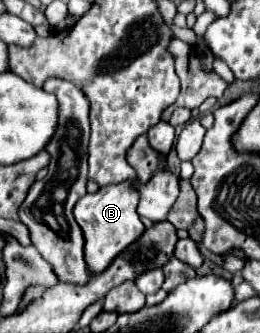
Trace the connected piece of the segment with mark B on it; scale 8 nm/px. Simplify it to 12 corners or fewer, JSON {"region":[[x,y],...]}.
{"region":[[133,183],[105,185],[77,201],[85,261],[105,271],[139,239]]}

